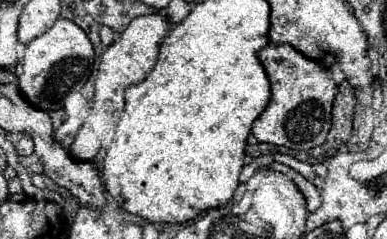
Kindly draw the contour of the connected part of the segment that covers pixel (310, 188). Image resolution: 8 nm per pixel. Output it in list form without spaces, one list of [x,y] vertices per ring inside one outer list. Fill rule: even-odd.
[[[295,174],[295,184],[299,186],[299,190],[305,194],[305,198],[307,198],[307,208],[313,212],[313,210],[317,210],[319,206],[321,206],[321,192],[319,192],[319,188],[311,182],[311,180],[307,180],[305,176],[301,176],[301,174]]]

